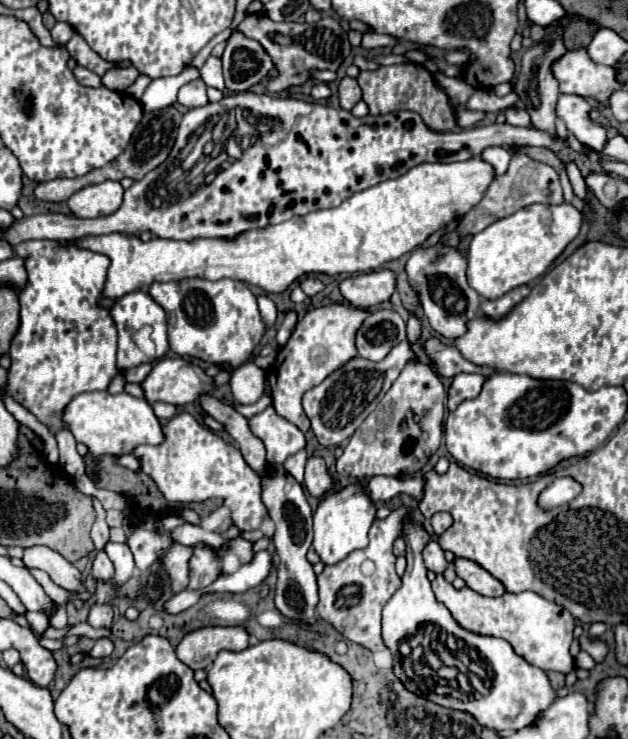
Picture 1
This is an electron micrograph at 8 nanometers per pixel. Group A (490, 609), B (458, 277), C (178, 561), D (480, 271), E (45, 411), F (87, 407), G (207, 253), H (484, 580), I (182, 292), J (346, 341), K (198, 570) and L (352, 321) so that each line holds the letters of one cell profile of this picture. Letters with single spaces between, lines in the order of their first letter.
A
B
C
D
E
F
G
H
I
J L
K

